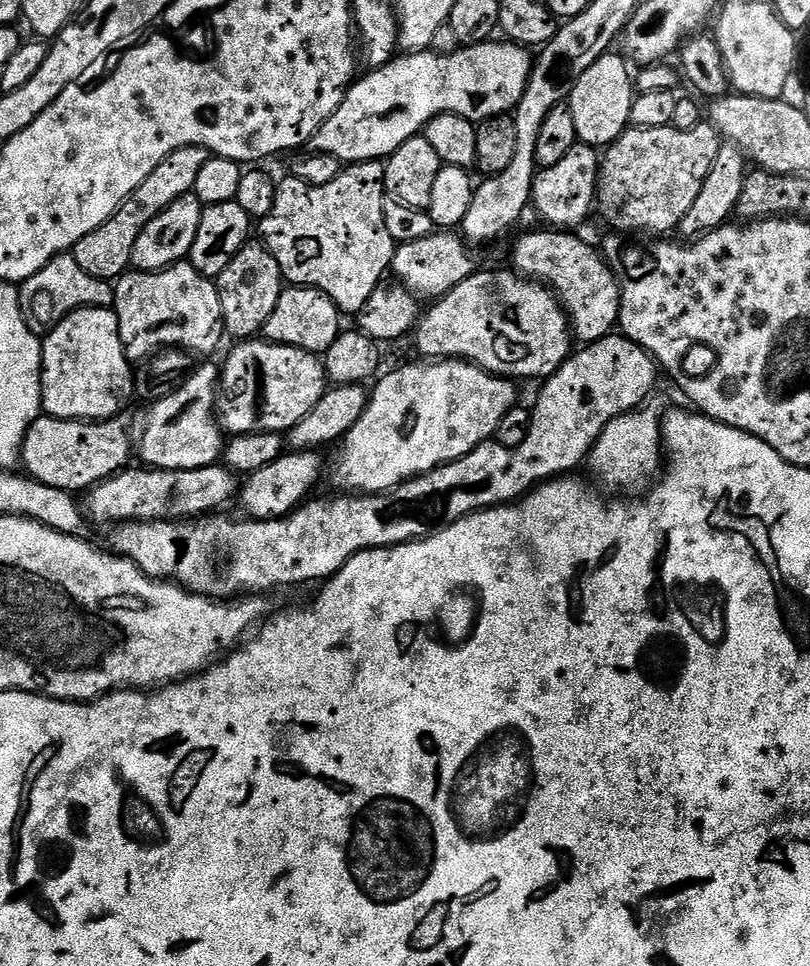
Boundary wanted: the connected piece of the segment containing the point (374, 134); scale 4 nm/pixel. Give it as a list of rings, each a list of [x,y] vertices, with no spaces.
[[[511,42],[461,46],[451,56],[426,51],[397,55],[386,66],[361,75],[338,110],[312,135],[311,151],[338,158],[341,165],[383,161],[402,142],[418,136],[436,116],[461,116],[473,122],[511,113],[532,74],[534,56]]]

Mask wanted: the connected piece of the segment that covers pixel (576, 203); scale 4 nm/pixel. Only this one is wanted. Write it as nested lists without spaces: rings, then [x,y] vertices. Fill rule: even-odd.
[[[577,143],[555,166],[539,169],[532,183],[534,212],[556,230],[576,230],[598,200],[601,153],[591,144]]]

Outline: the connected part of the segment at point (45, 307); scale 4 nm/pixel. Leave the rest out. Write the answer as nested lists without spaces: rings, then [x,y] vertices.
[[[71,254],[55,256],[50,263],[42,266],[42,270],[38,270],[38,274],[19,285],[19,289],[22,314],[37,334],[51,332],[56,324],[79,308],[112,308],[116,303],[113,285],[106,280],[90,278]]]

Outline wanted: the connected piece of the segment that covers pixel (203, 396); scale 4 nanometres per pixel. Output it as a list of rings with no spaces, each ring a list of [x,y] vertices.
[[[202,363],[192,372],[181,388],[169,396],[162,397],[151,405],[144,433],[138,436],[138,456],[150,468],[161,468],[164,472],[198,470],[202,466],[217,463],[224,455],[226,436],[218,419],[218,389],[220,387],[220,368],[217,365]]]

